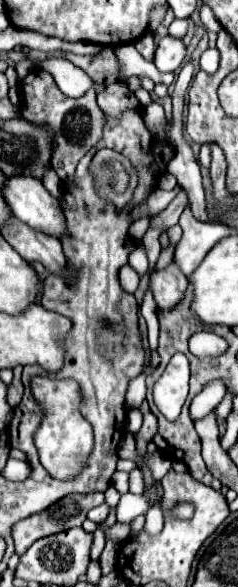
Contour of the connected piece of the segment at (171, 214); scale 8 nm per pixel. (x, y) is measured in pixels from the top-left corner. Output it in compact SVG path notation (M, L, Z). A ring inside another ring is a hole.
M181 190L181 192L175 196L175 200L173 200L161 214L157 214L157 216L151 218L151 226L165 226L165 228L175 226L177 220L179 220L179 216L181 216L181 212L183 212L187 206L189 206L187 192Z

